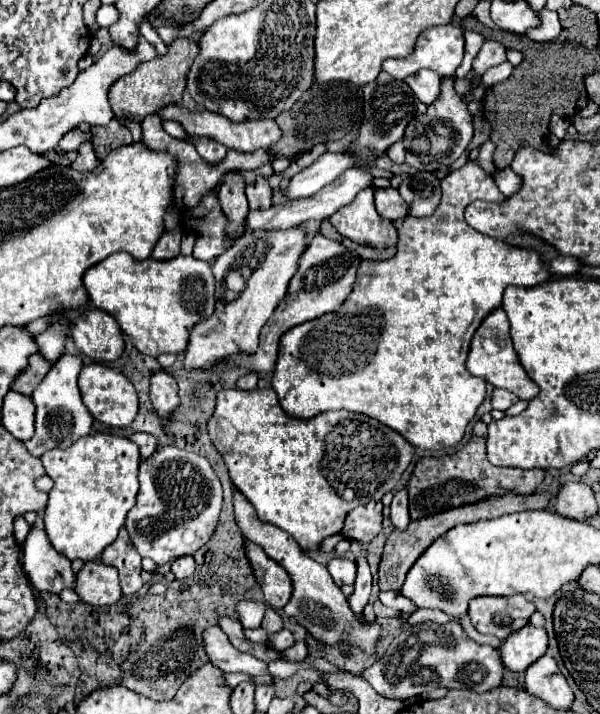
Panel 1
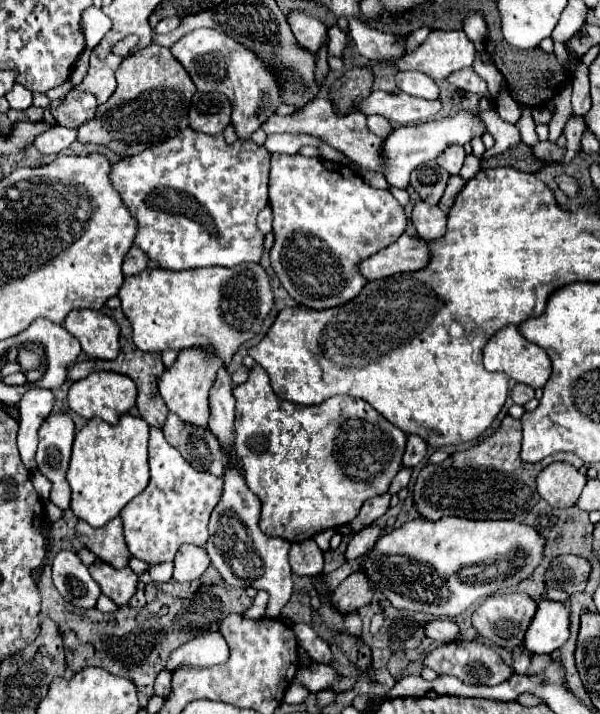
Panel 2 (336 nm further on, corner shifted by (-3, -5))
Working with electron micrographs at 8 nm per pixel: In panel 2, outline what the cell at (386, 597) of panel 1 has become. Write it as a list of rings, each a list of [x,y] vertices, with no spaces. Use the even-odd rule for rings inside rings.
[[[434,619],[424,625],[426,635],[438,643],[452,643],[458,641],[458,625],[448,619]]]

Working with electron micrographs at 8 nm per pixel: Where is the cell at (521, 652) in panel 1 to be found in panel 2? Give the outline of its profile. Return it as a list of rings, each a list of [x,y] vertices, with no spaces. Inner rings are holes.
[[[542,599],[538,611],[526,631],[524,647],[534,655],[550,655],[560,649],[568,639],[570,611],[566,605]]]

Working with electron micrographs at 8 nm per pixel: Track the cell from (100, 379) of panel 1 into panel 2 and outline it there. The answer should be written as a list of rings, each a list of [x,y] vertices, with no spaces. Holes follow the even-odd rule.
[[[102,371],[102,373],[90,373],[86,379],[76,381],[70,387],[68,403],[70,403],[72,411],[76,411],[78,415],[82,415],[86,419],[98,417],[110,425],[116,425],[122,415],[132,411],[132,407],[136,405],[136,395],[138,395],[136,383],[130,377],[112,373],[112,371]]]

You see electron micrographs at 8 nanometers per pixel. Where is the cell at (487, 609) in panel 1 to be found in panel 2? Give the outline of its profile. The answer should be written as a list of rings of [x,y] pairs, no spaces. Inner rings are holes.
[[[500,593],[486,597],[476,611],[472,613],[472,625],[480,637],[484,637],[494,647],[514,649],[520,647],[524,641],[524,633],[536,613],[536,601],[530,599],[526,593]]]

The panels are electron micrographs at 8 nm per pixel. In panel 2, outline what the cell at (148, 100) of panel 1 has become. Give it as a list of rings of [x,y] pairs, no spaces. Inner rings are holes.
[[[152,43],[146,49],[136,49],[134,53],[126,55],[116,71],[116,81],[118,87],[110,101],[106,105],[98,107],[98,117],[94,121],[86,121],[84,125],[78,127],[78,141],[82,143],[96,143],[112,149],[114,153],[122,157],[132,157],[152,145],[158,145],[174,135],[178,135],[182,129],[188,127],[188,109],[190,109],[190,99],[196,93],[196,87],[186,73],[186,69],[180,65],[180,61],[172,55],[168,47],[160,47]]]

